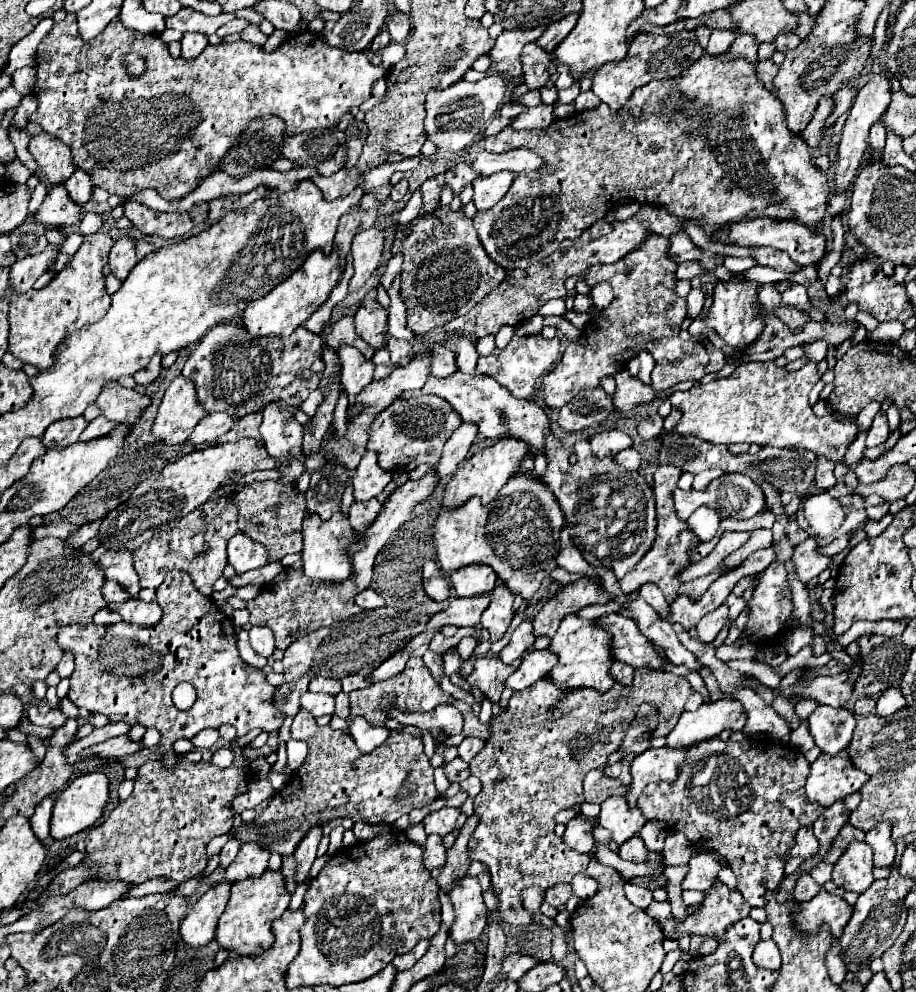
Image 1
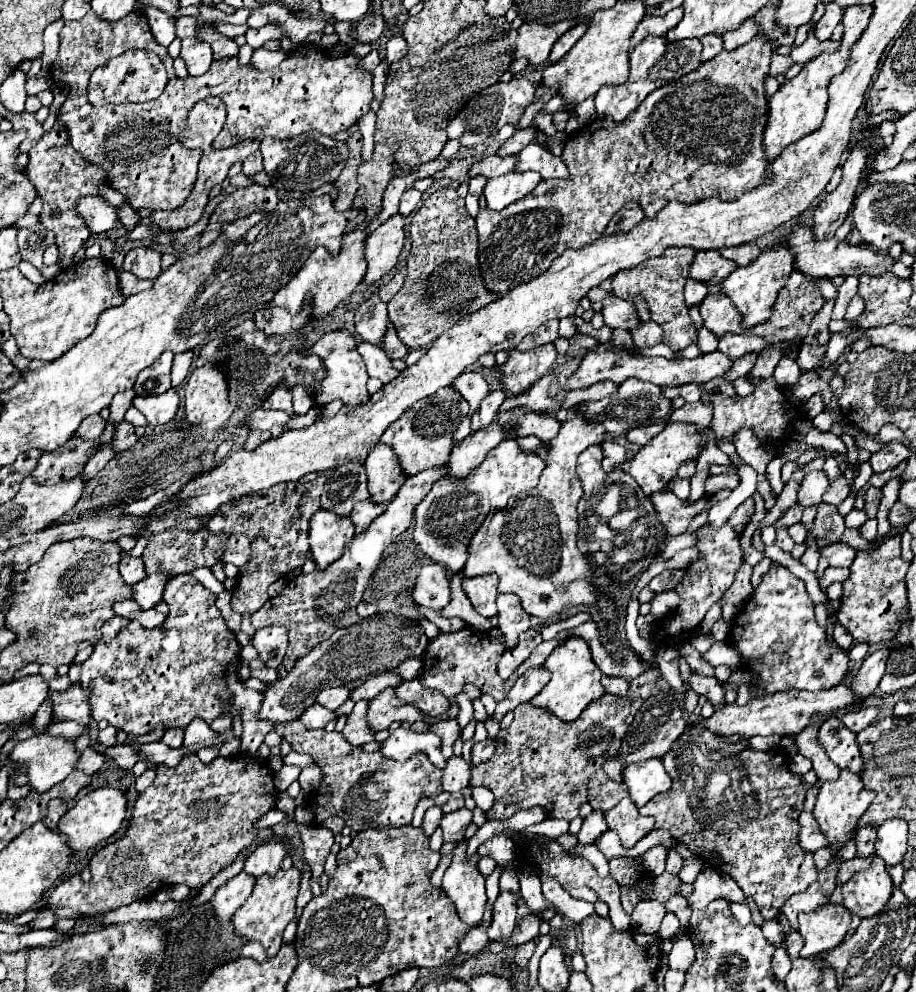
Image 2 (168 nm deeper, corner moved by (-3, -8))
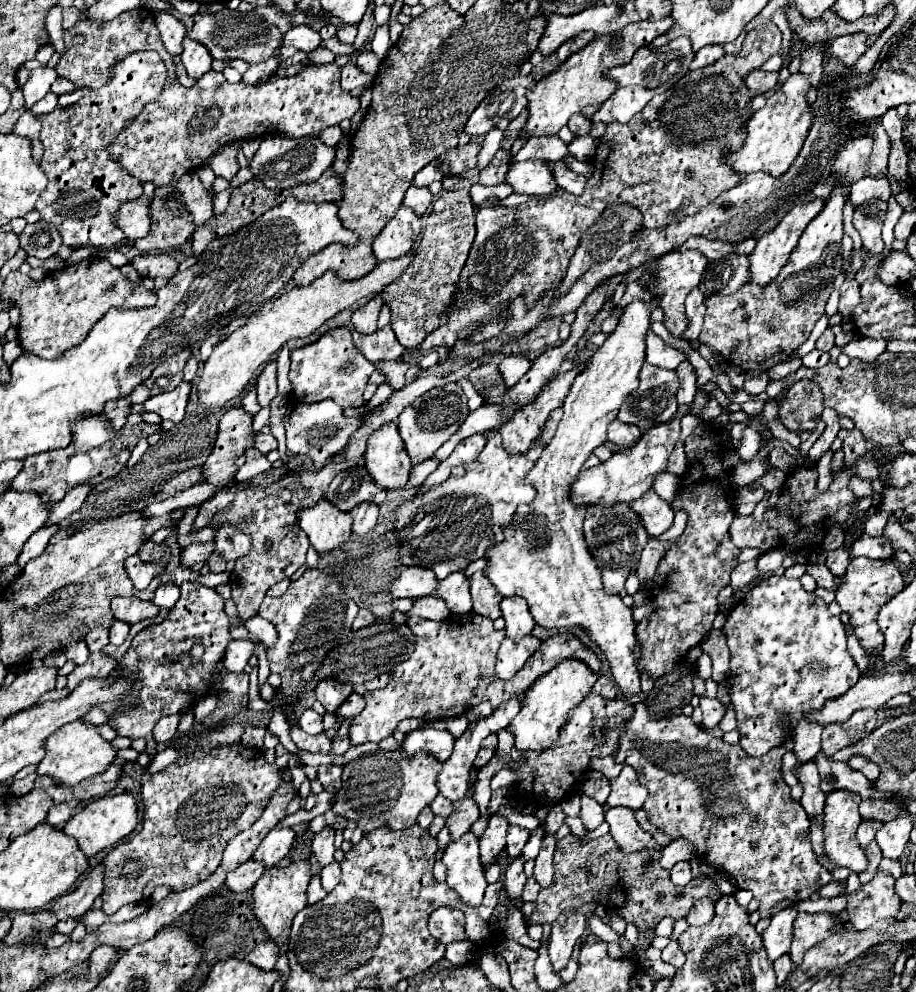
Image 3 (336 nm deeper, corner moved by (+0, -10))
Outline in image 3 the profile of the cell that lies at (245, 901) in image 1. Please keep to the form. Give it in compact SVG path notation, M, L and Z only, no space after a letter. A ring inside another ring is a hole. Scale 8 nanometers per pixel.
M299 860L299 862L291 862L285 868L275 866L265 870L265 874L259 878L259 882L253 888L253 912L269 932L271 940L275 940L275 944L279 946L287 942L295 914L307 906L307 886L311 876L313 872L309 860Z

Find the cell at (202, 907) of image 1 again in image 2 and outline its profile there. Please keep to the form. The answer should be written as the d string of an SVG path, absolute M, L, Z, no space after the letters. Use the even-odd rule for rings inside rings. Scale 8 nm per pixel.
M240 872L238 876L234 876L216 890L210 904L212 904L212 916L220 926L226 924L232 918L232 914L246 902L252 886L254 886L254 878Z

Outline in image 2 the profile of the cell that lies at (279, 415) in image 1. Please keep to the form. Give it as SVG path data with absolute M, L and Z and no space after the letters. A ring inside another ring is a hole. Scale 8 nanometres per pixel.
M272 390L260 406L266 410L284 410L290 416L296 416L292 408L292 394L288 390Z

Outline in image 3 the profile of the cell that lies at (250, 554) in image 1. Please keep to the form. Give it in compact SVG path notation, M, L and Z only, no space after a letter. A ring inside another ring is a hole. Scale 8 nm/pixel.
M225 524L225 526L217 528L215 542L217 542L215 552L221 554L227 562L245 556L245 552L251 548L251 536L241 532L233 524Z

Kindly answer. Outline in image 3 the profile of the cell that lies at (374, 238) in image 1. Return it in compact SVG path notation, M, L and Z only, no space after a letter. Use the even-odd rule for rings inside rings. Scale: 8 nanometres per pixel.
M401 206L399 212L389 220L387 228L375 238L373 252L375 258L387 260L387 258L399 258L403 256L419 238L421 234L421 216L415 214L413 208Z

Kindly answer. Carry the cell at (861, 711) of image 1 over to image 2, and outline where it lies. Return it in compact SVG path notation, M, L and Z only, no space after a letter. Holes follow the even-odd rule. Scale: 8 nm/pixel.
M864 708L864 710L860 710L860 712L846 714L846 716L842 718L842 722L844 722L844 726L850 728L852 732L860 732L860 730L864 730L866 726L874 724L876 716L878 716L878 708Z

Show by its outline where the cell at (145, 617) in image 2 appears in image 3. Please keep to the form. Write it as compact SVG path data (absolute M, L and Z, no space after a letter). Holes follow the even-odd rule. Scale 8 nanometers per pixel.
M129 596L129 598L115 598L111 602L111 610L113 610L115 620L137 624L145 618L155 618L159 612L159 606L155 606L153 602L143 602L135 596Z

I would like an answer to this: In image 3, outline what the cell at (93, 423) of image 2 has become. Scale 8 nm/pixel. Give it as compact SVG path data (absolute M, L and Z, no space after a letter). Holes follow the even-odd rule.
M119 398L119 400L113 400L109 402L109 410L103 412L103 416L107 416L111 420L111 426L113 428L123 428L123 424L127 422L127 416L131 414L131 402L127 398Z

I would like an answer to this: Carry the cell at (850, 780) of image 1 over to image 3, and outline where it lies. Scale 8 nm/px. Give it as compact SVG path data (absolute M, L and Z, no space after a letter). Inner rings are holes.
M831 792L827 794L827 802L825 802L825 816L823 816L823 830L825 830L825 854L829 856L831 862L835 862L837 866L849 868L851 872L865 872L867 870L867 858L865 858L865 850L859 846L855 832L857 826L861 824L861 814L859 814L859 802L861 796L855 796L853 792Z

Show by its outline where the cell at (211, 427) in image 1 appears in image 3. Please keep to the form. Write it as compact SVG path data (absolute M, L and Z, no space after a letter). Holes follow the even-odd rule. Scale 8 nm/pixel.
M381 384L379 390L375 392L375 396L369 400L369 404L365 406L365 412L363 414L357 414L357 416L345 416L343 408L339 404L335 404L333 400L321 400L321 402L315 402L315 404L299 404L299 406L291 406L287 410L287 416L285 416L285 430L287 430L287 448L293 452L293 454L309 454L317 466L317 470L331 458L335 456L337 452L341 452L353 432L357 428L363 426L365 422L365 414L373 408L377 408L379 404L383 404L389 396L393 394L393 390L389 388L389 384Z

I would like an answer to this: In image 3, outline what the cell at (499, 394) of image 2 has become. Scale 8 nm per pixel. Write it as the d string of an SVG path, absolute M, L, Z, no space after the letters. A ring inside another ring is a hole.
M505 356L499 364L499 370L503 374L503 380L507 386L513 386L521 380L521 376L531 368L529 360L525 356Z

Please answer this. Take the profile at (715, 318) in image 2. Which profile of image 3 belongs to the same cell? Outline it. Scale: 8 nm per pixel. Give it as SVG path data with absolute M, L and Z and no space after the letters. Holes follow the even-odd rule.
M837 184L827 198L825 208L809 222L799 244L791 252L779 276L765 286L745 284L741 290L721 296L705 296L705 324L699 342L721 354L729 364L743 372L767 372L787 360L809 338L815 322L823 316L833 280L843 272L841 238L843 238L843 204L847 186Z

